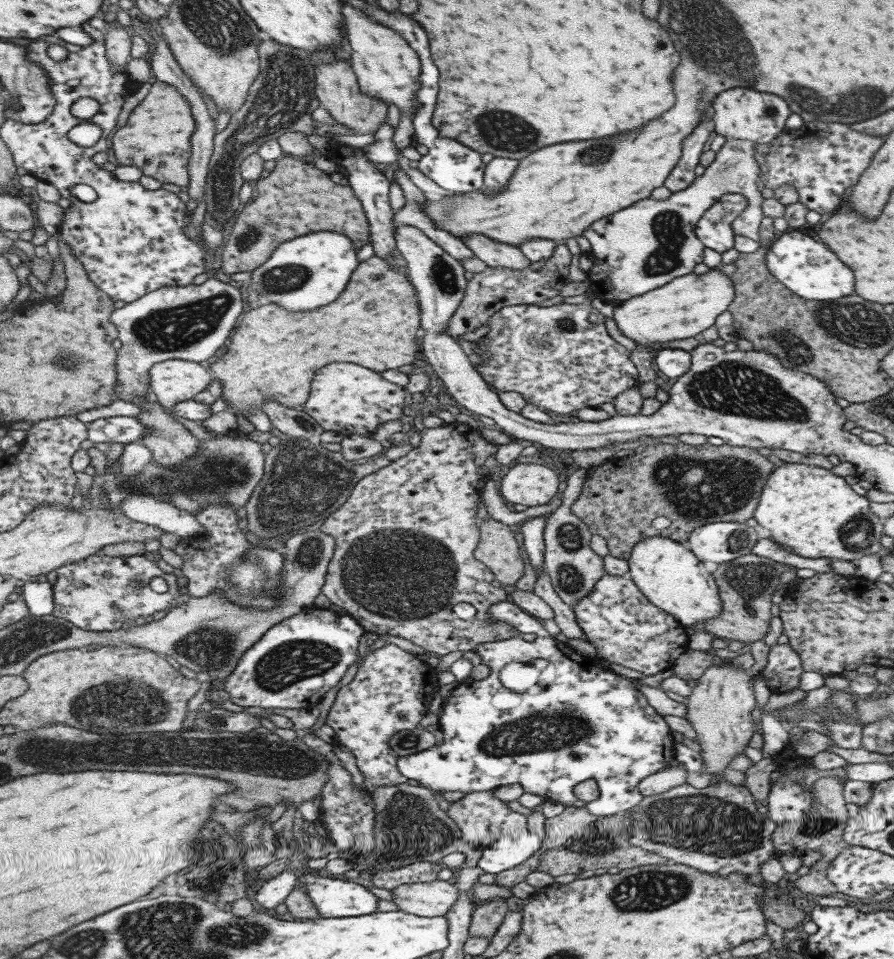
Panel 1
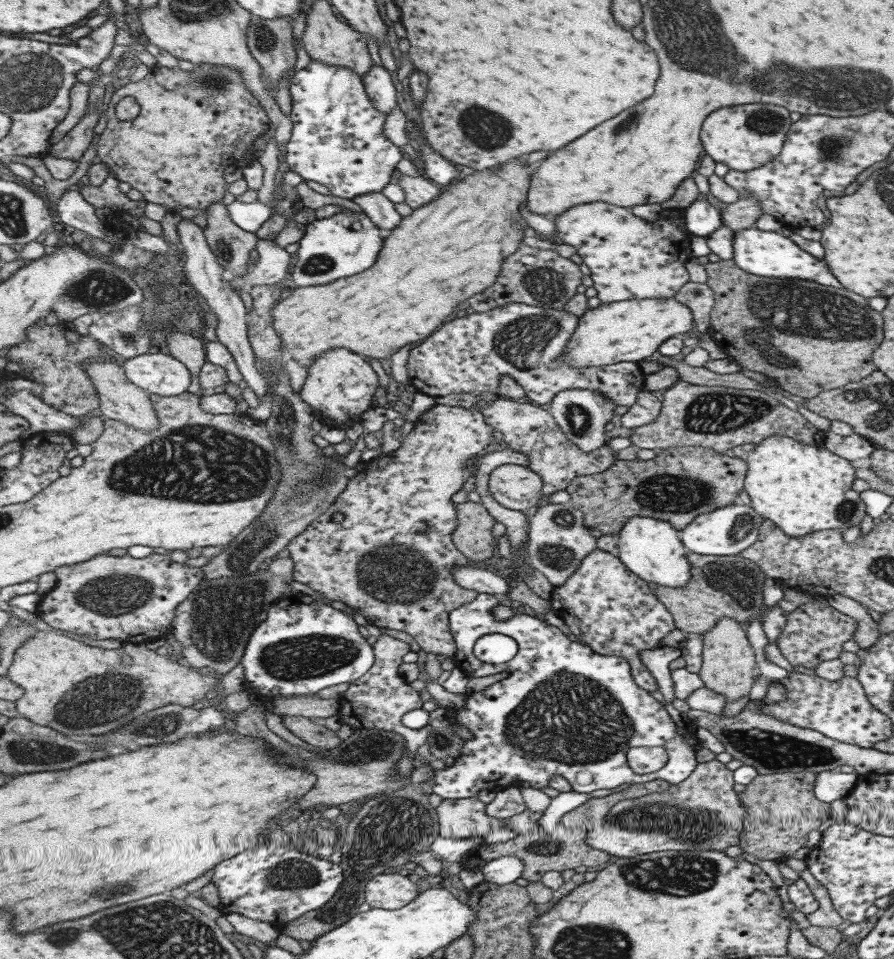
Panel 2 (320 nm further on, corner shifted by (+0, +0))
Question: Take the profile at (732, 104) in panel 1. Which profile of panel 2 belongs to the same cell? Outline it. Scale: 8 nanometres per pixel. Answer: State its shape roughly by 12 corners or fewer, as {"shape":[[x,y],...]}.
{"shape":[[739,104],[701,123],[703,153],[749,171],[780,154],[789,111]]}

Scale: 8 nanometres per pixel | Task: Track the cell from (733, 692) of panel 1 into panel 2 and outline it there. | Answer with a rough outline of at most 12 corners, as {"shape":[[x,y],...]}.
{"shape":[[736,620],[701,635],[704,687],[726,702],[745,696],[757,674]]}

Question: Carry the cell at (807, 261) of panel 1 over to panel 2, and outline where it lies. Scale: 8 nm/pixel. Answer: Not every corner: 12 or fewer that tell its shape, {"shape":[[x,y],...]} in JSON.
{"shape":[[735,232],[732,260],[753,276],[842,288],[824,259],[785,234]]}

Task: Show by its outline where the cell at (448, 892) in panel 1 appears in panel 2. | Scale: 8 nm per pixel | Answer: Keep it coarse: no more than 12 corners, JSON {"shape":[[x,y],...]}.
{"shape":[[397,873],[372,876],[361,900],[397,910],[424,888]]}

